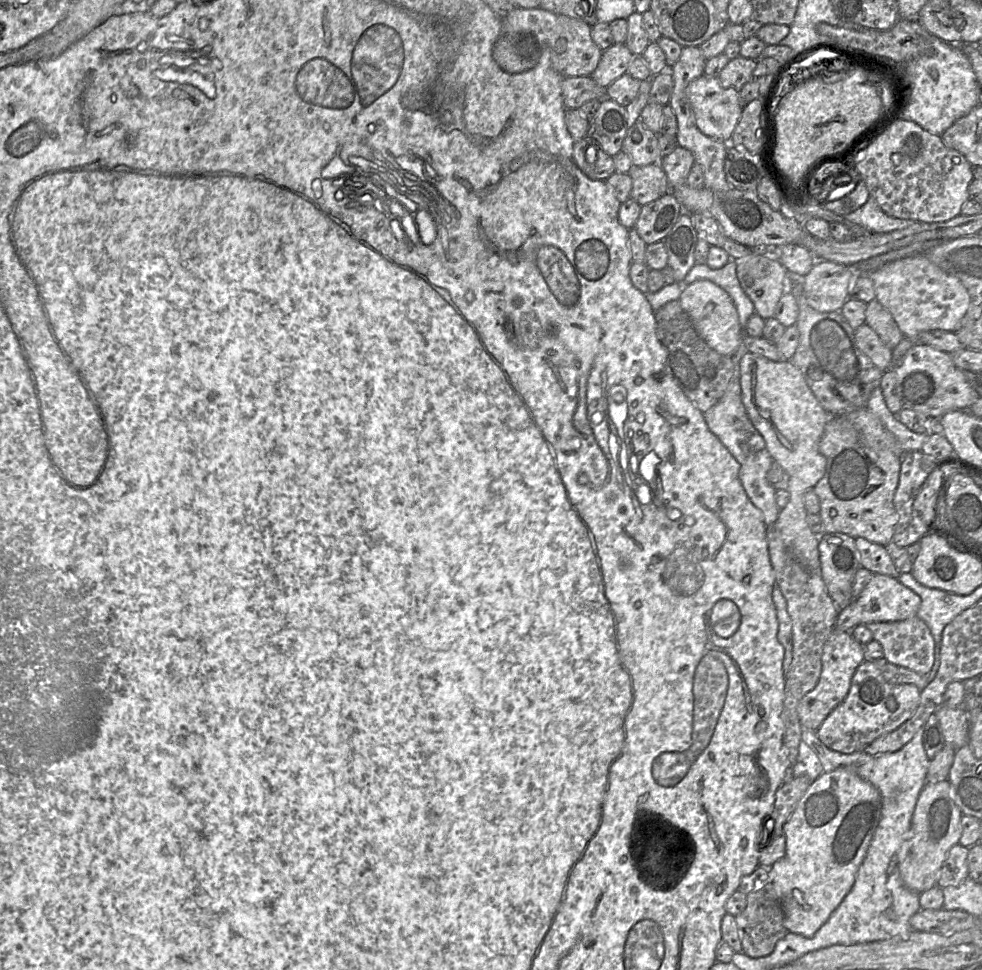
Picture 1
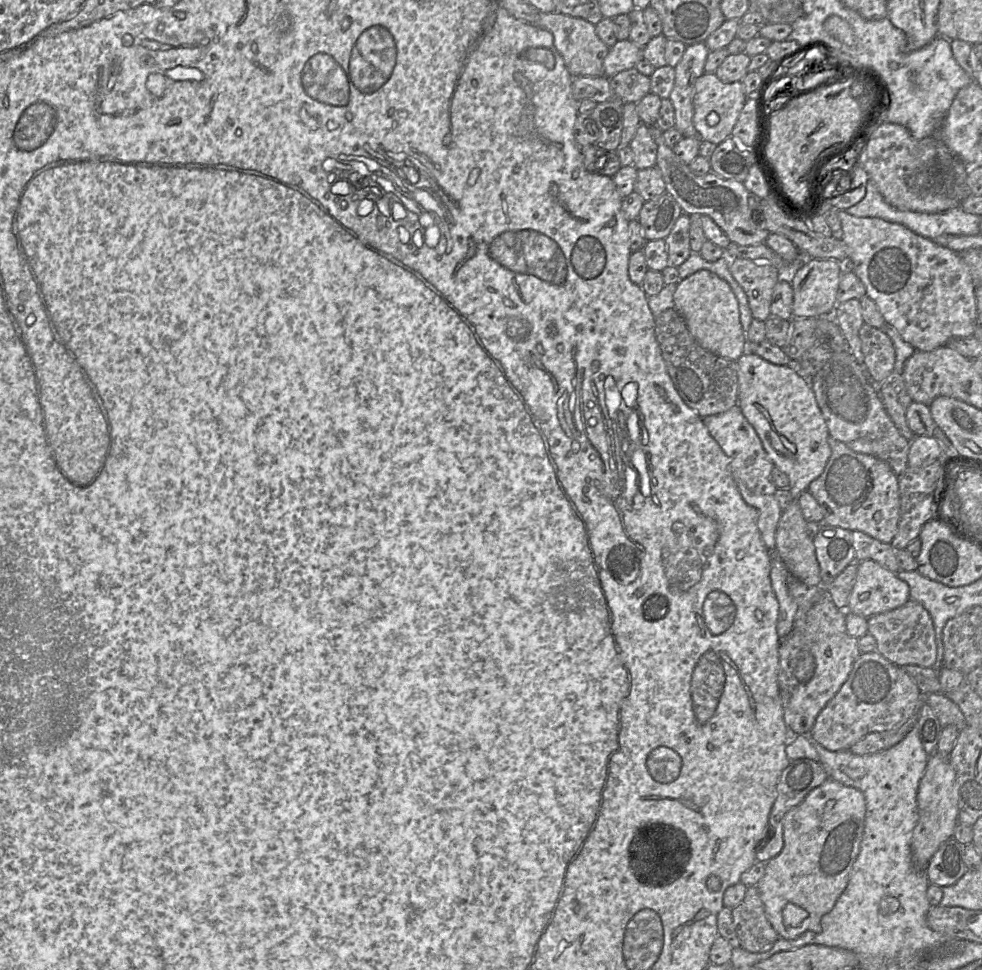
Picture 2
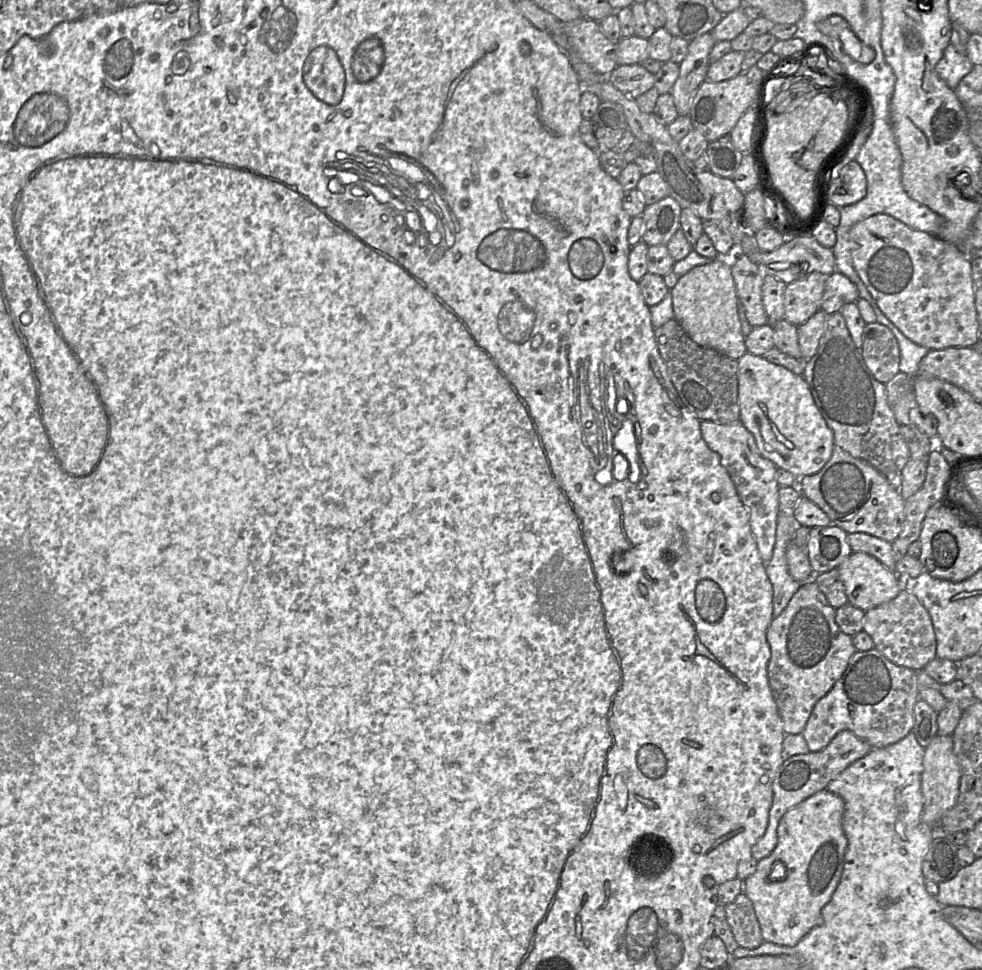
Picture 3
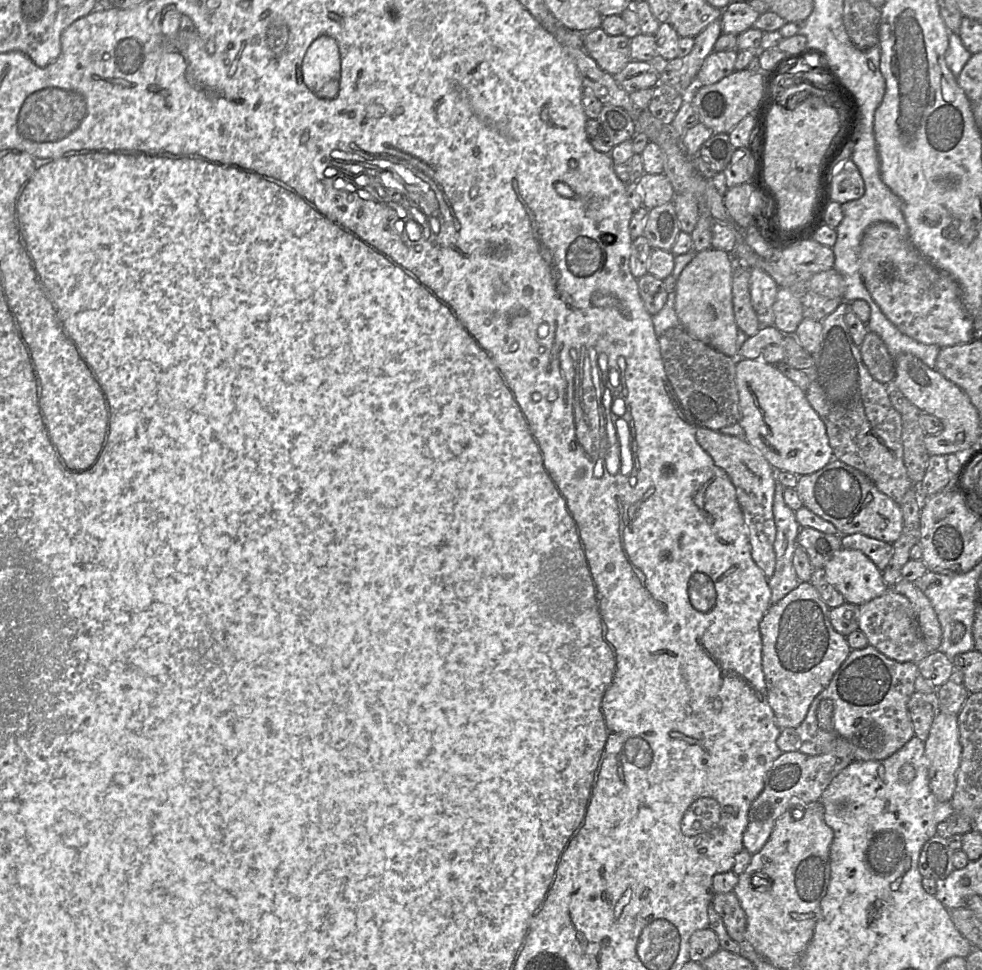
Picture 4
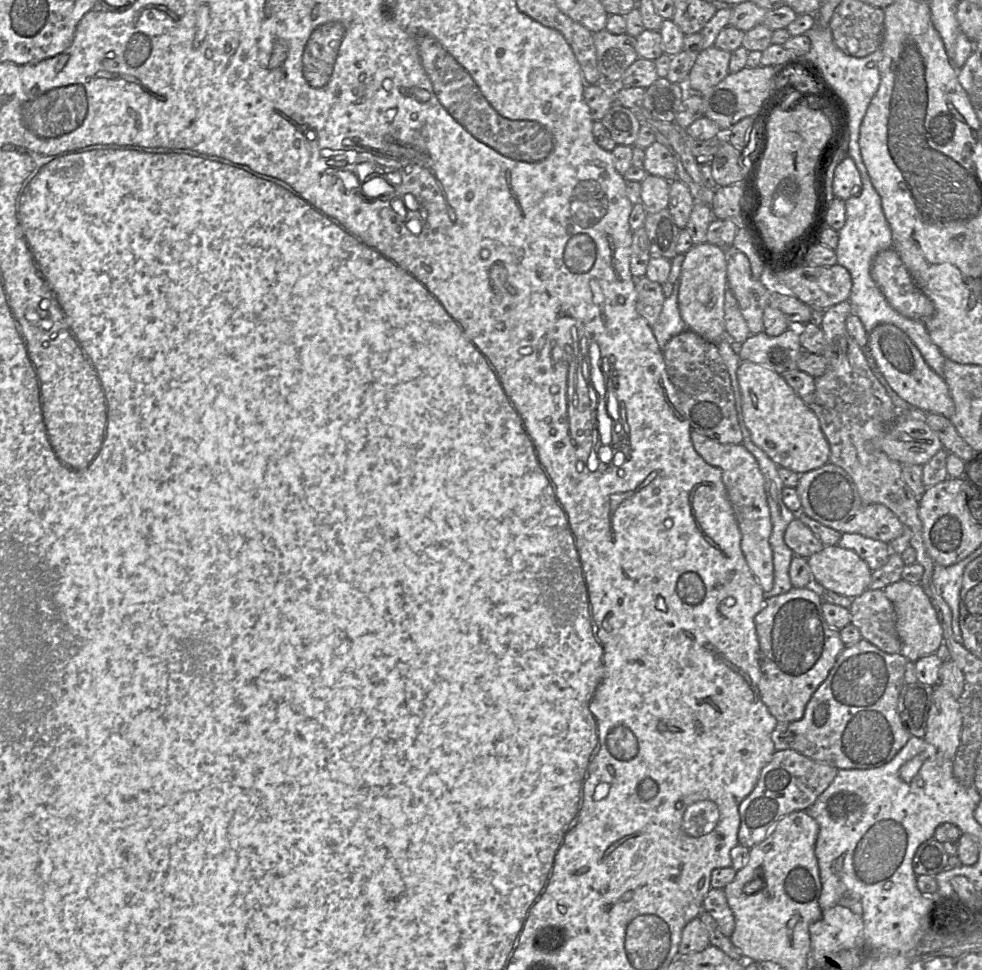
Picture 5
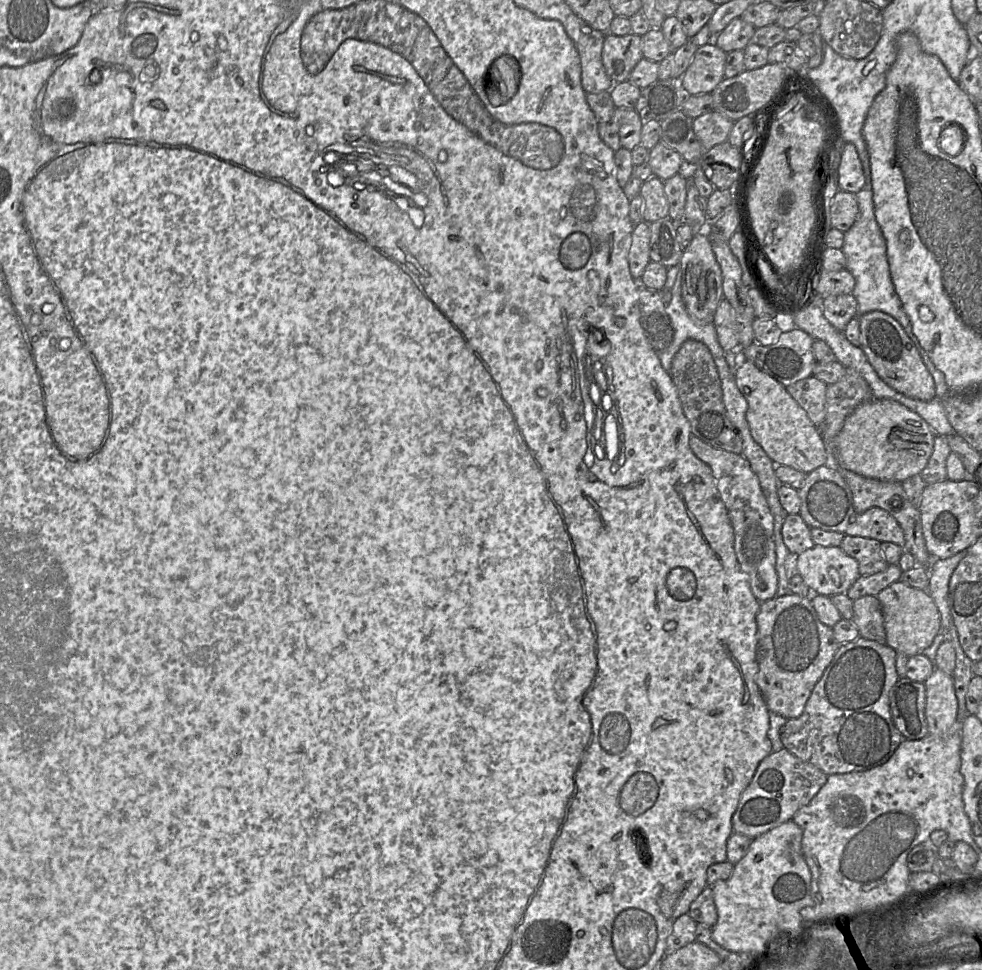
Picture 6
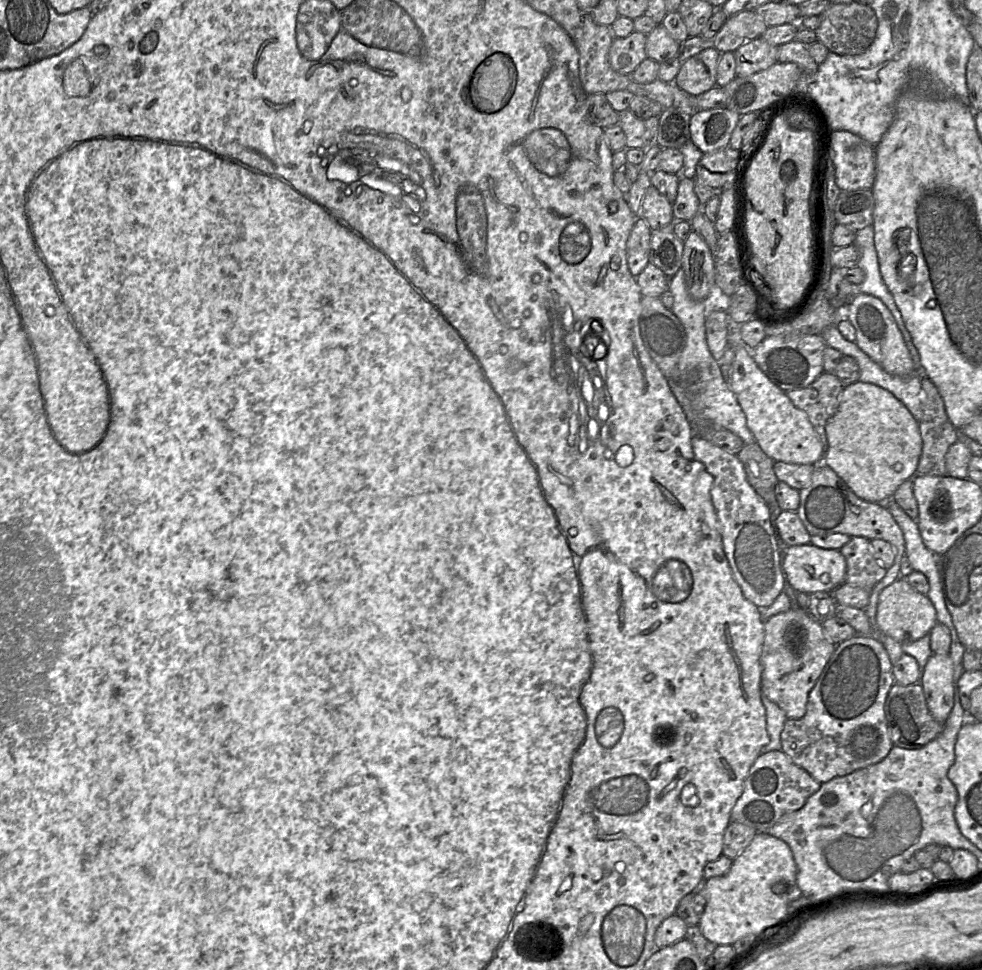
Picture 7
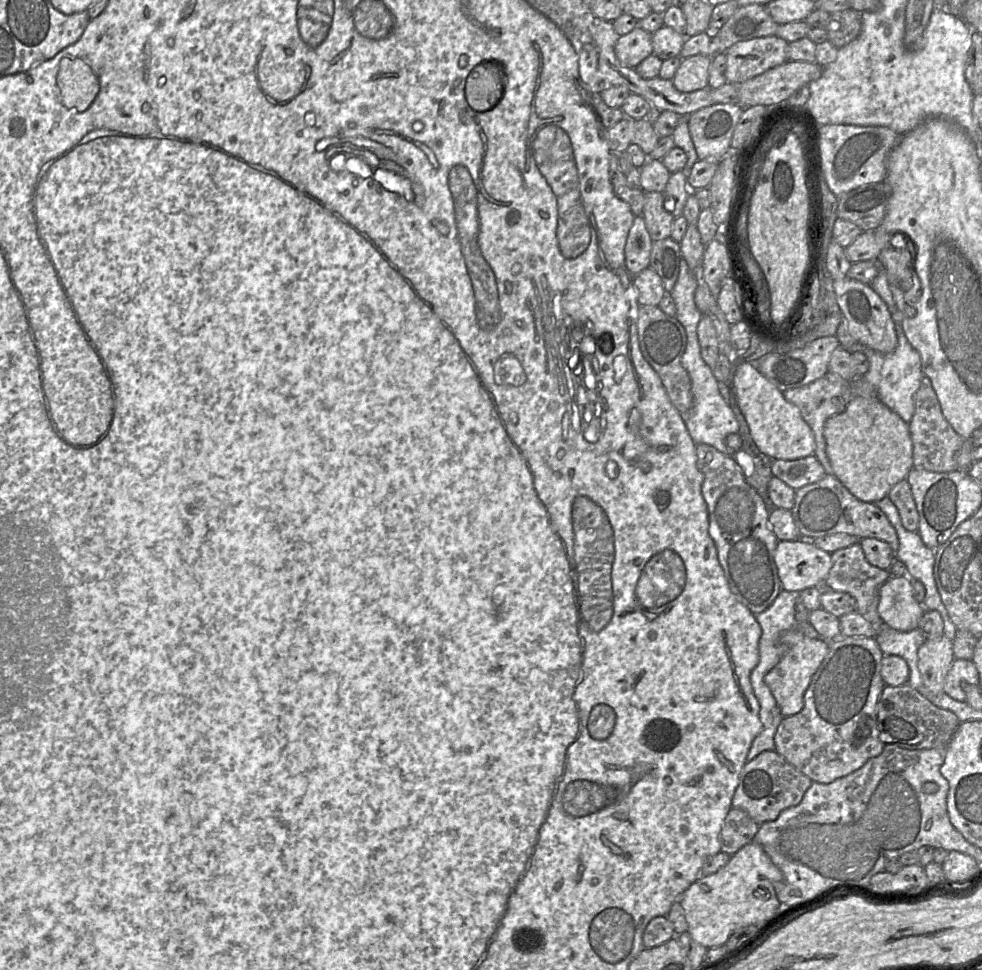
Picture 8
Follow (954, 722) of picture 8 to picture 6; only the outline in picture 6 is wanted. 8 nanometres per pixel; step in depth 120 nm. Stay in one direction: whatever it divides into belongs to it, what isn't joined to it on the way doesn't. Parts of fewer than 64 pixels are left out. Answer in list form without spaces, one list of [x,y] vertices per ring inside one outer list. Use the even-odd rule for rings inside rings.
[[[900,678],[890,692],[890,710],[904,740],[921,740],[929,734],[925,708],[925,684]]]

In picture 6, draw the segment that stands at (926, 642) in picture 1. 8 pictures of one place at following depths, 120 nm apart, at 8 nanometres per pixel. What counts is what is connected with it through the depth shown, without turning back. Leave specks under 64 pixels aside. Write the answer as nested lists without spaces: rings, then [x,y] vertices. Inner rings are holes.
[[[866,595],[854,600],[852,622],[858,628],[860,637],[886,644],[886,631],[880,601],[877,596]]]

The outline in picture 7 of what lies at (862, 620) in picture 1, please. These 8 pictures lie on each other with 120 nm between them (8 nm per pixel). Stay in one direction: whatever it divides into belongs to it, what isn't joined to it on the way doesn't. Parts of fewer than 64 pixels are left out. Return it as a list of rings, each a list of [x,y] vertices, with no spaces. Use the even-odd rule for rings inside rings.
[[[812,544],[785,546],[782,569],[787,583],[796,591],[807,593],[831,593],[845,583],[846,559],[840,550],[824,549]]]

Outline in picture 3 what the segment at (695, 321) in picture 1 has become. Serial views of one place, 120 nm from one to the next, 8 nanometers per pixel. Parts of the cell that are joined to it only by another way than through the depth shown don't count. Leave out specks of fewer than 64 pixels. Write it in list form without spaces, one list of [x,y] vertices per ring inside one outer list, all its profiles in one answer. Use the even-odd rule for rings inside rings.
[[[717,257],[681,276],[670,290],[674,319],[698,345],[738,360],[747,352],[738,314],[738,297],[730,257]]]

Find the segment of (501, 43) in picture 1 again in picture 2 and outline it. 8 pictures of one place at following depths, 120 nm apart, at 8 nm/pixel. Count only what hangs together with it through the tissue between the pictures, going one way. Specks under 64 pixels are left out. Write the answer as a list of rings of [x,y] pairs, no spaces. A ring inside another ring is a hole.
[[[540,12],[538,20],[535,23],[529,24],[548,30],[553,34],[554,45],[574,78],[603,75],[603,62],[610,47],[598,37],[595,25],[585,19],[557,12]]]

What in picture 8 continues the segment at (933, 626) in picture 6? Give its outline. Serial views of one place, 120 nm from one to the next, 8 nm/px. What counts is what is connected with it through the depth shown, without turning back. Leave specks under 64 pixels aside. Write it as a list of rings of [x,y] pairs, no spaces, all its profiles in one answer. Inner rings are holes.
[[[907,575],[891,576],[879,588],[877,612],[890,628],[903,632],[918,628],[925,610],[914,598],[911,579]]]

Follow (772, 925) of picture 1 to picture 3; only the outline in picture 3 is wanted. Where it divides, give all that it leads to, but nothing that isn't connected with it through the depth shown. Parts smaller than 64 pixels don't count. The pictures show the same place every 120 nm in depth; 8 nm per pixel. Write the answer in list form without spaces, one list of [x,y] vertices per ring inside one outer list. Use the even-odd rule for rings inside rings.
[[[744,892],[725,905],[725,913],[734,939],[740,947],[753,949],[763,944],[753,904]]]

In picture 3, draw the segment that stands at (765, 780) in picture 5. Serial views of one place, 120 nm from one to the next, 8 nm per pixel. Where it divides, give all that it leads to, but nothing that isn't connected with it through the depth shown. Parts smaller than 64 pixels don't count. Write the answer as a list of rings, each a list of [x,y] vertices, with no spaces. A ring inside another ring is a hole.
[[[843,730],[837,733],[821,751],[810,751],[806,754],[785,758],[772,783],[773,799],[769,810],[768,825],[764,835],[751,849],[752,858],[759,861],[775,849],[779,821],[790,808],[826,789],[832,780],[836,779],[852,763],[867,755],[871,749],[872,747],[866,741],[858,738],[849,730]]]

